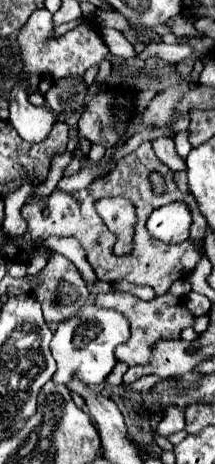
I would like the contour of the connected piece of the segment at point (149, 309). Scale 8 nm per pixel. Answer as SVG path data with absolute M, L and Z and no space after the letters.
M97 294L95 306L113 308L129 320L131 338L115 348L115 358L125 362L127 366L145 364L149 360L149 346L151 344L155 344L157 340L175 340L175 338L179 338L181 330L191 326L191 322L193 322L193 314L185 308L183 298L177 298L177 296L171 296L171 294L163 294L163 296L157 296L153 300L147 300L147 302L133 296L133 294Z

